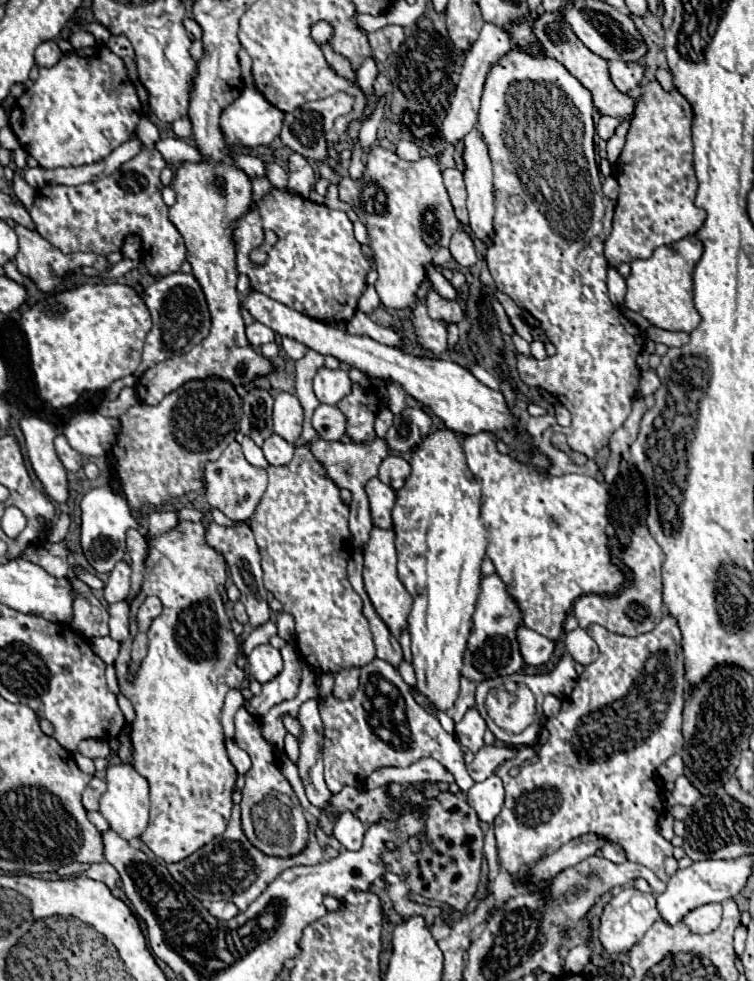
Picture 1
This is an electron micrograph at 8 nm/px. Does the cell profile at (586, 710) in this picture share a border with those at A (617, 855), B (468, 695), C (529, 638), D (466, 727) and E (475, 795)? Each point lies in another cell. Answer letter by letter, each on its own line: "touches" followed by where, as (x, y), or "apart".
A: touches (621, 846)
B: apart
C: apart
D: apart
E: touches (504, 796)

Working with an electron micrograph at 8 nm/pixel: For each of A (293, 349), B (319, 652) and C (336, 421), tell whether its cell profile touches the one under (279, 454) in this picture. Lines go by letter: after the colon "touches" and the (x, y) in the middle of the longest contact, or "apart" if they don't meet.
A: apart
B: touches (285, 463)
C: apart

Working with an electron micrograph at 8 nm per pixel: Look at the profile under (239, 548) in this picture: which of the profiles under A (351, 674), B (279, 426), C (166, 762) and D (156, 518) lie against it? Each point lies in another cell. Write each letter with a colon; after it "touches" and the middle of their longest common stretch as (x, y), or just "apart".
A: apart
B: apart
C: touches (214, 549)
D: apart

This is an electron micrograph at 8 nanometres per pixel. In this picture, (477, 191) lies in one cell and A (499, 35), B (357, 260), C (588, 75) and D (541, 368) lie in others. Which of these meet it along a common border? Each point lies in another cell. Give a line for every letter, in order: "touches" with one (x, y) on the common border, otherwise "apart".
A: touches (469, 131)
B: apart
C: apart
D: touches (492, 181)

